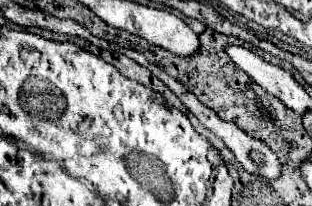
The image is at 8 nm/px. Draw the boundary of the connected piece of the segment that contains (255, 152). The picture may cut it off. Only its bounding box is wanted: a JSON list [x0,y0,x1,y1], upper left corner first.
[180,93,282,179]

